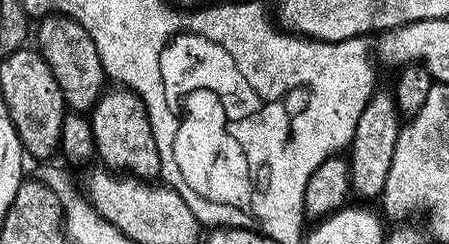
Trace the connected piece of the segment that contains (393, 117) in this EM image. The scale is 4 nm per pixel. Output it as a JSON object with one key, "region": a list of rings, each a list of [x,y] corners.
{"region":[[[374,89],[367,100],[367,108],[359,115],[359,124],[355,124],[355,136],[349,141],[347,157],[351,172],[350,191],[361,198],[380,199],[387,184],[387,175],[391,172],[391,160],[395,157],[395,144],[401,135],[403,119],[397,111],[392,89]]]}

